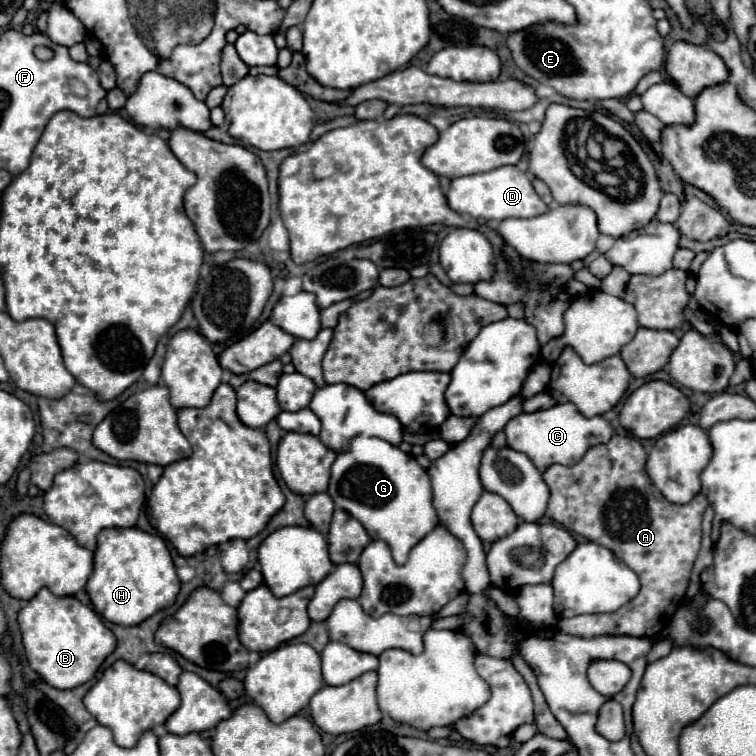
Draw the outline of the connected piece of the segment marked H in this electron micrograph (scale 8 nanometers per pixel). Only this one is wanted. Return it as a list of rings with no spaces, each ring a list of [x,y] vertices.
[[[131,527],[103,529],[97,539],[99,547],[95,551],[95,569],[87,581],[87,593],[99,615],[111,623],[131,627],[175,603],[181,581],[171,553],[159,535]]]

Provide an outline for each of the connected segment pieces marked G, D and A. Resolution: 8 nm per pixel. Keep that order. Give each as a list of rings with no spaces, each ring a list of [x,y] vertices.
[[[355,437],[351,441],[349,451],[339,453],[333,467],[331,467],[331,481],[327,493],[335,501],[335,505],[367,527],[367,533],[373,539],[381,539],[391,547],[393,559],[397,565],[403,565],[407,561],[409,551],[439,525],[437,511],[433,507],[433,491],[427,471],[407,453],[403,453],[399,447],[377,439],[377,437]]]
[[[505,165],[487,173],[465,175],[465,177],[453,179],[447,193],[447,201],[453,211],[475,217],[475,219],[485,219],[485,221],[503,221],[509,217],[527,219],[527,217],[537,217],[549,211],[549,207],[535,193],[531,185],[531,177],[527,173],[521,173],[515,165]]]
[[[613,435],[609,443],[591,447],[579,463],[575,463],[571,467],[551,465],[543,473],[543,479],[551,489],[551,499],[549,499],[545,515],[549,519],[553,519],[555,523],[563,525],[567,531],[611,549],[629,569],[633,569],[639,575],[639,581],[641,581],[639,595],[613,613],[577,615],[571,619],[561,619],[559,631],[563,631],[563,633],[579,635],[579,637],[631,635],[631,637],[657,639],[661,635],[661,631],[669,625],[669,621],[673,619],[671,615],[685,601],[691,569],[693,569],[693,563],[695,563],[699,547],[701,547],[701,519],[703,519],[703,511],[707,507],[707,497],[703,493],[697,493],[685,505],[667,501],[661,495],[661,491],[653,485],[653,481],[649,479],[649,475],[645,471],[645,463],[647,463],[647,453],[637,439]]]

